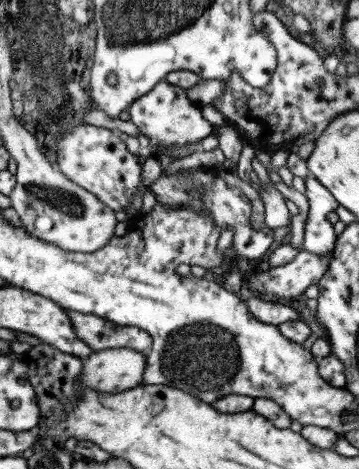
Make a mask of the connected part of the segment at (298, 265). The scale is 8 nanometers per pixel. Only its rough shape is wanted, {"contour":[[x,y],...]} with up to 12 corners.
{"contour":[[300,249],[286,264],[247,278],[250,291],[297,299],[331,261]]}

